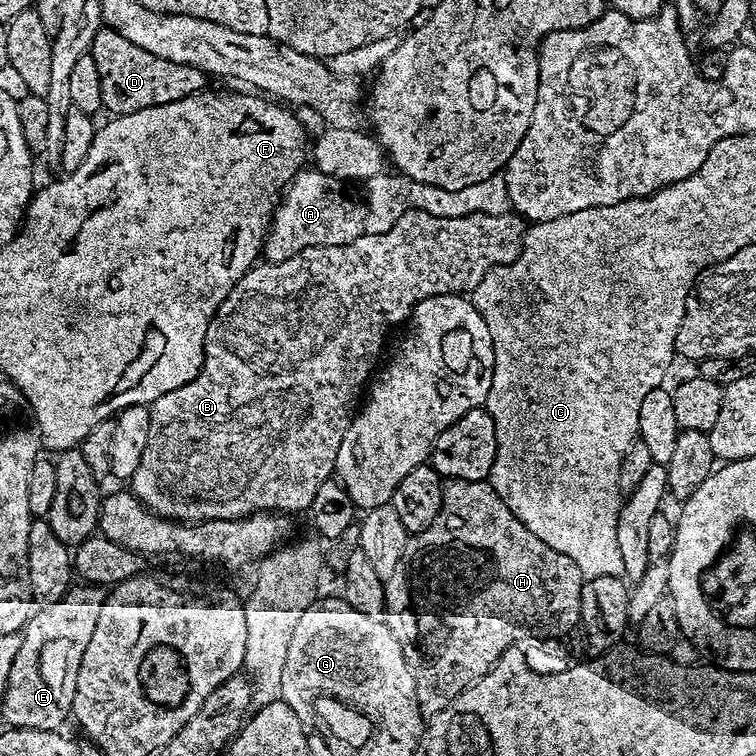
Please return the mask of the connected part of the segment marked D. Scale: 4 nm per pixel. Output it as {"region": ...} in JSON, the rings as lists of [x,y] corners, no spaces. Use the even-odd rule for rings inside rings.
{"region":[[[101,27],[92,43],[90,55],[100,78],[102,108],[112,116],[125,116],[150,106],[165,105],[192,96],[207,87],[206,74],[197,67],[158,58],[134,42],[127,41],[113,28]]]}

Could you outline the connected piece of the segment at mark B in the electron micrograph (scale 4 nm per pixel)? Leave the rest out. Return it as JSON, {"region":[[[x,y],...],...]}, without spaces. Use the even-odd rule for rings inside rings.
{"region":[[[415,209],[404,213],[402,218],[398,218],[397,224],[385,233],[362,235],[338,246],[314,246],[282,262],[257,263],[231,288],[230,294],[222,297],[220,305],[212,314],[210,326],[204,329],[204,361],[200,373],[191,377],[184,386],[178,386],[178,390],[162,394],[162,398],[158,398],[148,408],[150,434],[146,438],[146,450],[142,450],[142,462],[138,462],[138,470],[134,470],[130,481],[132,495],[138,497],[155,516],[179,520],[182,524],[201,524],[203,520],[240,520],[243,516],[255,516],[258,512],[307,513],[310,502],[314,502],[318,486],[329,480],[336,469],[338,446],[377,367],[376,359],[384,348],[388,327],[391,324],[403,325],[411,317],[412,309],[426,298],[471,293],[478,282],[486,278],[490,269],[497,264],[509,264],[518,258],[520,247],[524,245],[525,231],[524,217],[515,214],[495,216],[476,212],[464,217],[444,218]]]}

